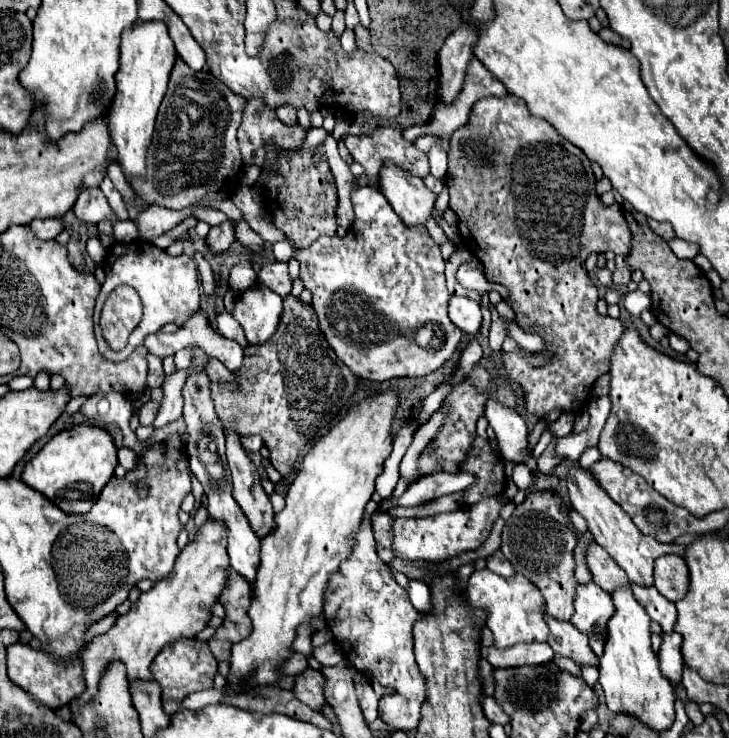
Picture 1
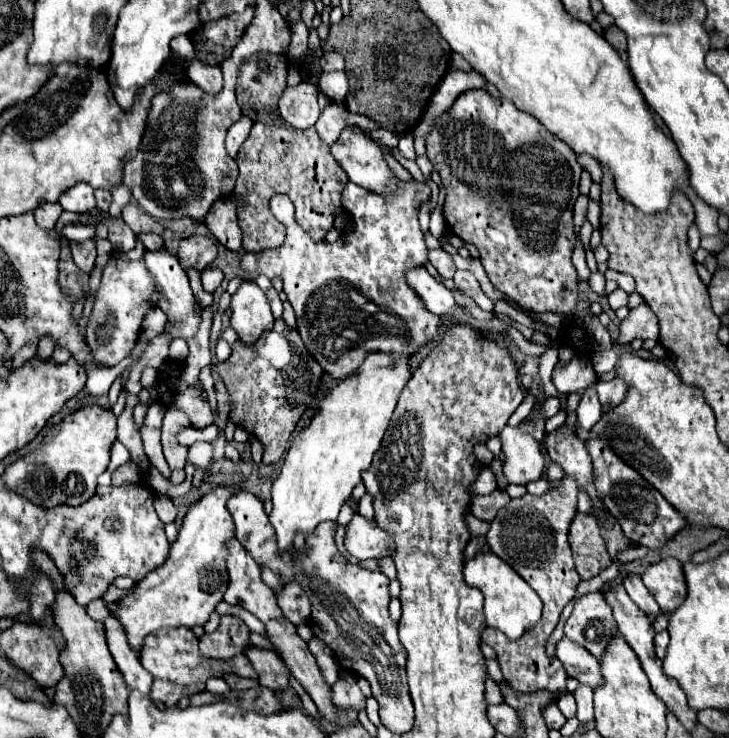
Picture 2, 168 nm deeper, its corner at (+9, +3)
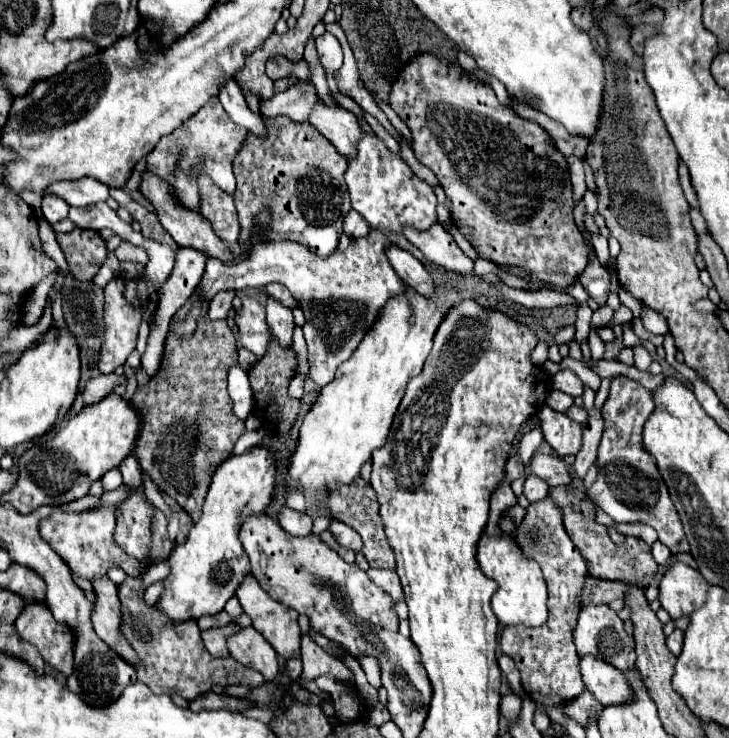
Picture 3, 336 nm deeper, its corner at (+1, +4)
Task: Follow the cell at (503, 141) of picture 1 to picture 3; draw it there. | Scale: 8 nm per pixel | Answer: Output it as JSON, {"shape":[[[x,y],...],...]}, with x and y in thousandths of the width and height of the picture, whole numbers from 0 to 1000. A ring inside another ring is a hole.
{"shape":[[[578,73],[575,79],[567,79],[558,92],[553,92],[553,98],[539,111],[534,138],[536,138],[536,146],[545,152],[545,157],[561,171],[561,176],[567,182],[567,206],[569,206],[572,217],[599,236],[602,247],[605,247],[605,252],[608,252],[608,257],[619,274],[619,295],[621,295],[624,306],[632,312],[632,317],[646,328],[652,341],[665,352],[676,352],[679,358],[695,358],[695,360],[717,363],[723,369],[723,374],[717,379],[726,385],[745,382],[756,393],[775,396],[794,377],[794,371],[802,366],[802,360],[808,355],[808,336],[805,336],[805,331],[802,331],[802,325],[800,325],[800,320],[797,320],[797,314],[786,298],[786,255],[781,247],[781,222],[778,222],[778,214],[770,209],[770,203],[759,195],[759,187],[739,168],[734,168],[723,160],[715,160],[698,144],[690,144],[682,136],[674,117],[638,106],[638,95],[632,95],[630,87],[616,87],[613,81],[597,79],[591,73]]]}

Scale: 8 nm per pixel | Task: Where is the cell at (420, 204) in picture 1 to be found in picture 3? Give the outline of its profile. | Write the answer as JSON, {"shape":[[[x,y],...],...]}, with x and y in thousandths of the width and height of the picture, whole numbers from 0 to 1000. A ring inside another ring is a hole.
{"shape":[[[443,138],[432,144],[424,157],[424,165],[465,203],[476,217],[484,217],[490,198],[498,187],[498,173],[492,163],[473,146],[449,146]]]}

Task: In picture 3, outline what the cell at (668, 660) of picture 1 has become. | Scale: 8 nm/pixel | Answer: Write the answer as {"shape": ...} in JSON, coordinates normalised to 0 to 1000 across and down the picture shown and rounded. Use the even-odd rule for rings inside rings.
{"shape":[[[923,854],[923,859],[915,862],[915,875],[918,875],[923,889],[931,889],[934,873],[937,873],[937,856],[934,854]]]}

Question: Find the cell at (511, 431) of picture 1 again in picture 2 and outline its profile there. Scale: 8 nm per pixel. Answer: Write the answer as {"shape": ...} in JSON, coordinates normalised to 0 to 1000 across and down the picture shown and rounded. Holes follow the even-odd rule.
{"shape":[[[693,579],[684,587],[684,595],[690,600],[693,611],[693,630],[690,641],[698,654],[723,657],[728,652],[737,652],[748,641],[748,622],[742,617],[739,600],[717,587],[712,579]]]}

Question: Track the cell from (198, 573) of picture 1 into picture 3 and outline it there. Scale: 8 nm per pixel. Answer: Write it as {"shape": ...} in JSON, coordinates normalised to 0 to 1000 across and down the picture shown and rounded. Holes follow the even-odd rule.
{"shape":[[[344,607],[342,612],[336,612],[331,618],[317,618],[298,634],[295,645],[289,650],[287,667],[281,672],[281,680],[278,680],[276,702],[259,718],[257,732],[251,737],[246,737],[229,756],[235,764],[235,775],[224,786],[226,802],[221,805],[221,810],[213,818],[213,824],[224,835],[229,835],[235,843],[257,843],[257,840],[273,840],[276,835],[292,835],[306,827],[309,816],[322,805],[336,775],[342,772],[342,756],[331,740],[328,715],[342,696],[364,694],[364,688],[369,686],[369,680],[374,675],[374,664],[377,664],[377,623],[364,607]]]}

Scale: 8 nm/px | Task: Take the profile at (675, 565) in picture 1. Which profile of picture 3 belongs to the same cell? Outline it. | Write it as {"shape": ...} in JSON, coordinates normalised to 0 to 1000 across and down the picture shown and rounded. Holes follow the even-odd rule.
{"shape":[[[926,762],[904,789],[907,824],[918,829],[920,840],[945,835],[964,821],[970,808],[970,786],[937,762]]]}

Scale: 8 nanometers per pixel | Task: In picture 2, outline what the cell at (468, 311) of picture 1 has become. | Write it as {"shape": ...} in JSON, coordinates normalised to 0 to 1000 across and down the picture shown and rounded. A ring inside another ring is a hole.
{"shape":[[[583,362],[561,364],[556,370],[556,378],[591,424],[610,427],[610,424],[621,424],[621,419],[627,416],[621,397],[608,383],[602,383]]]}

